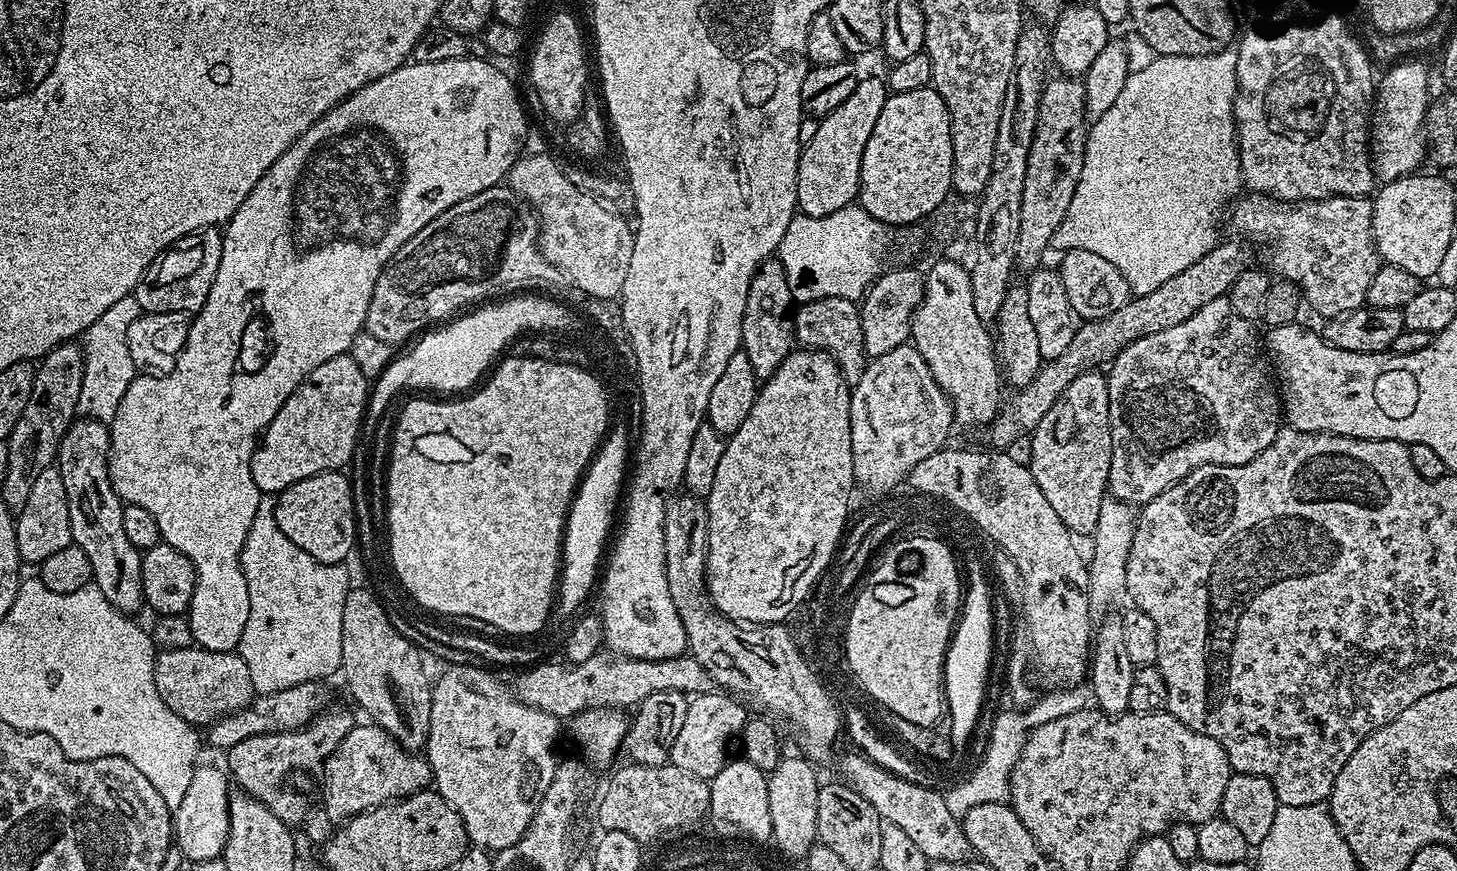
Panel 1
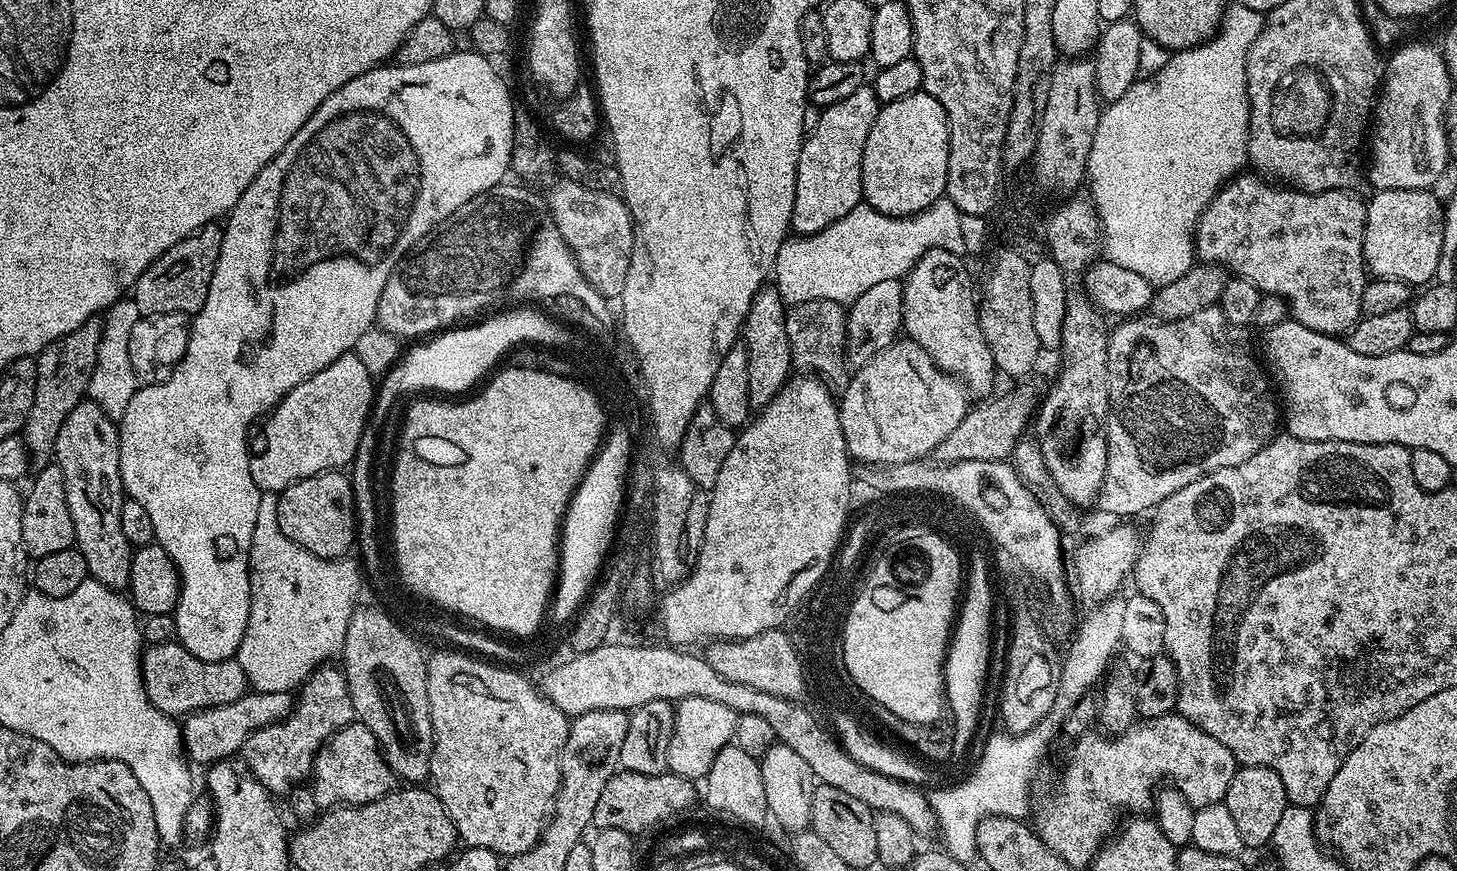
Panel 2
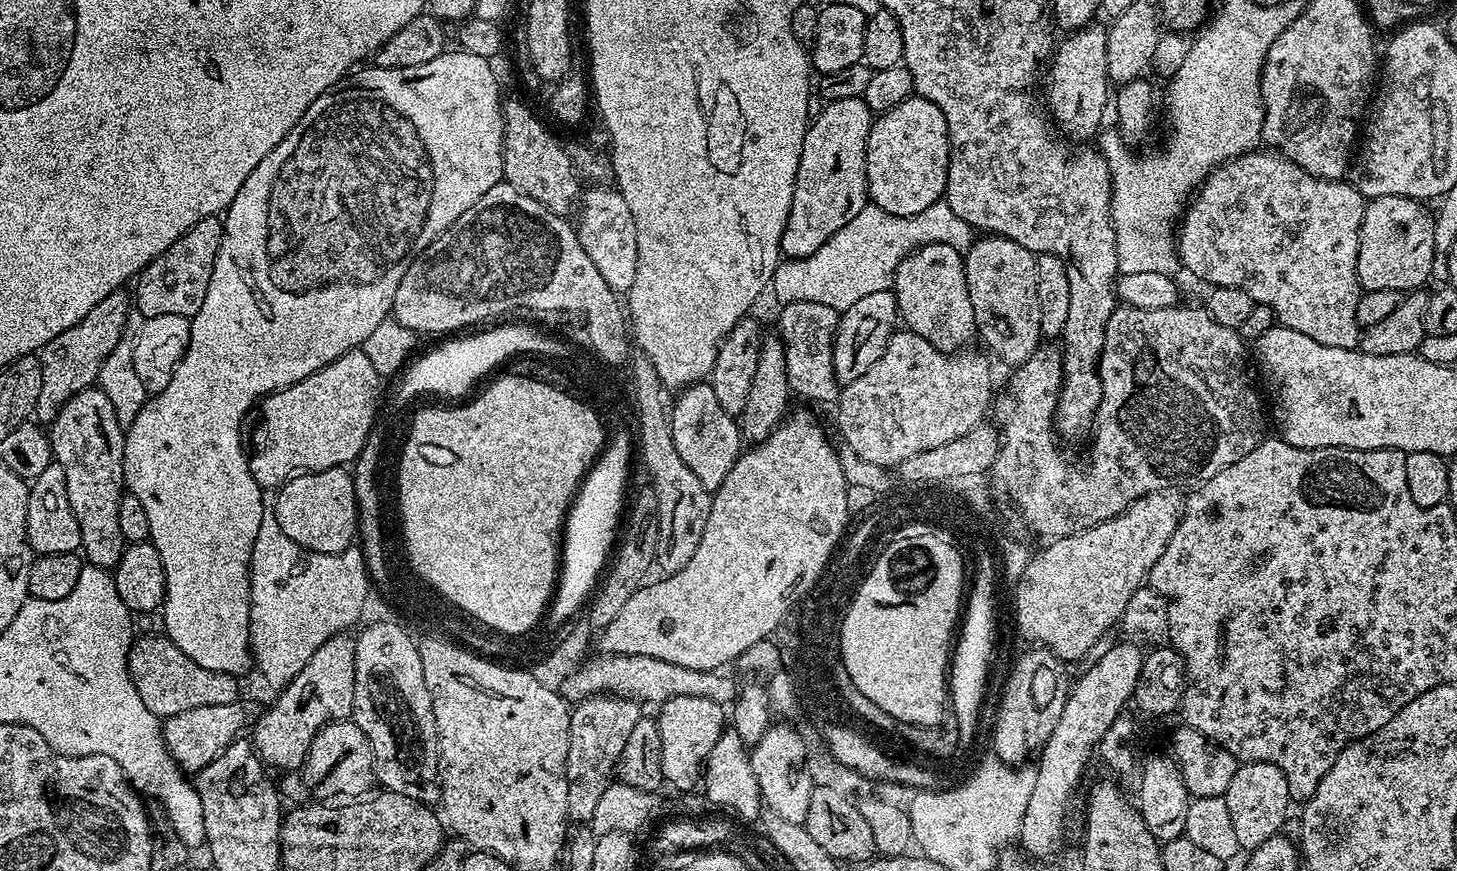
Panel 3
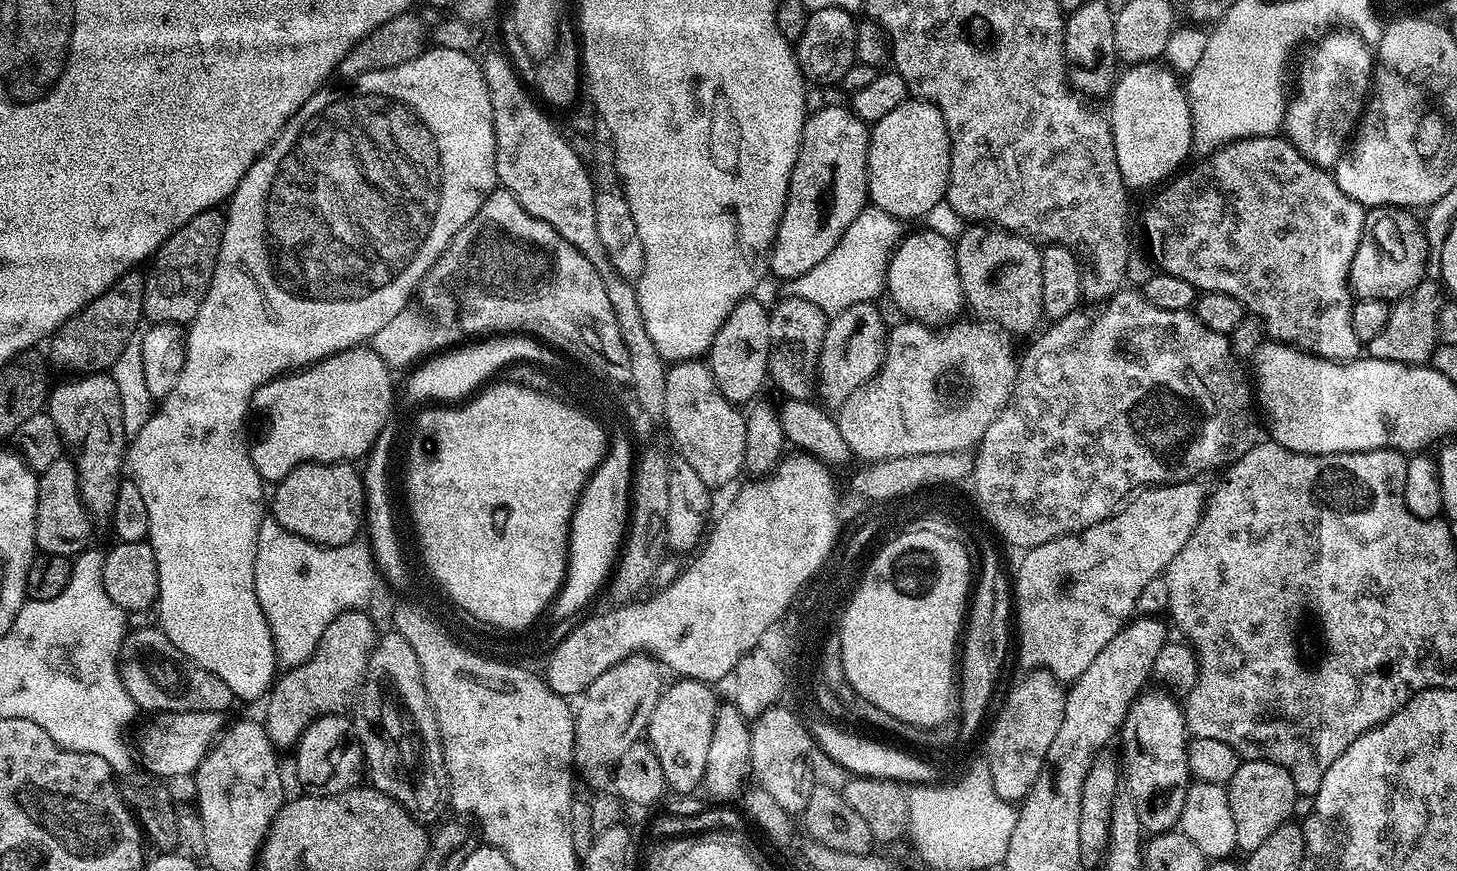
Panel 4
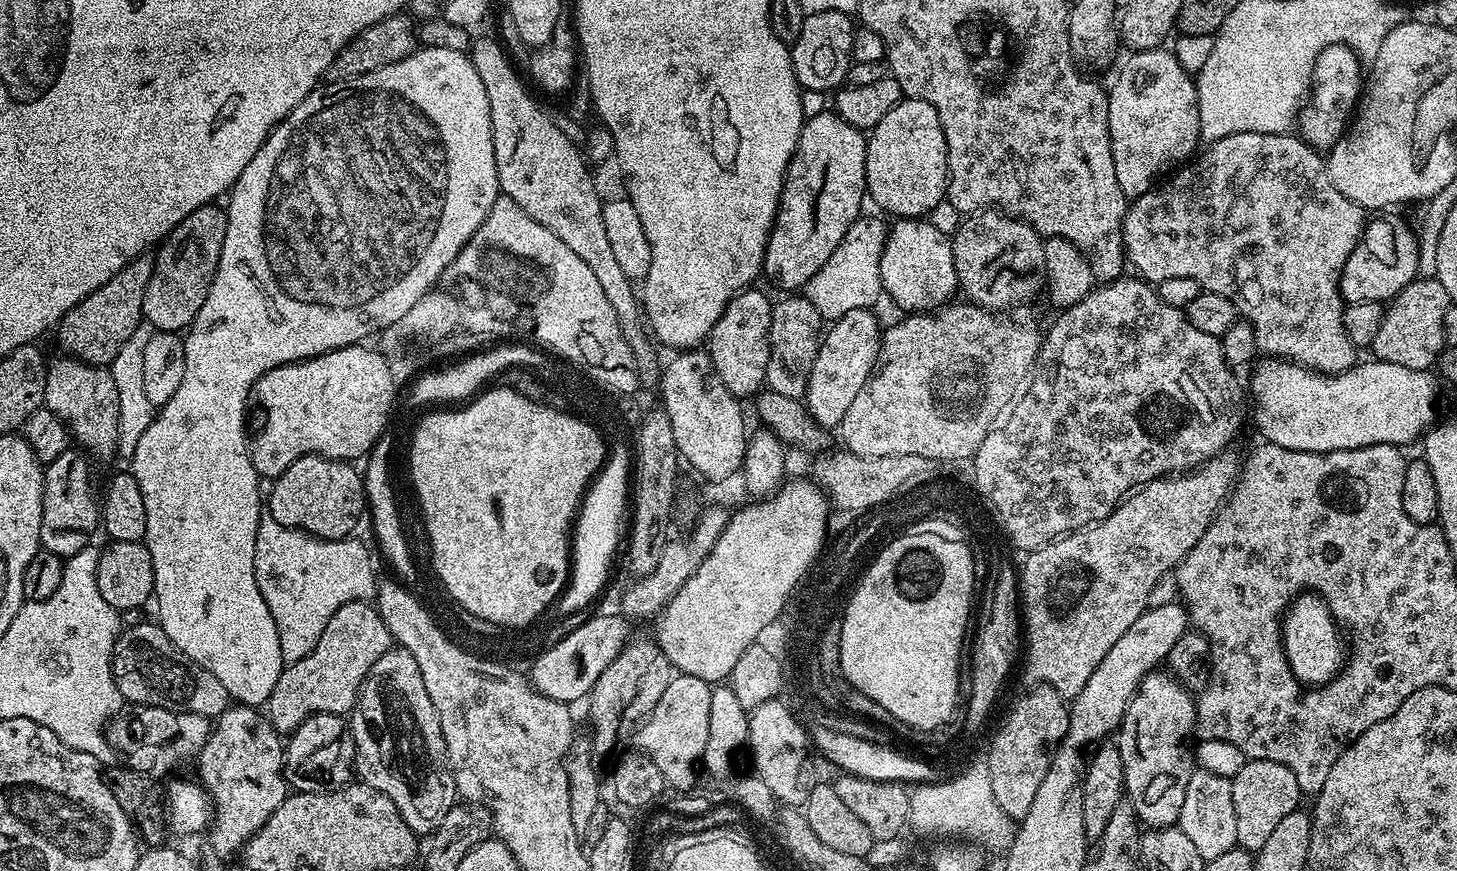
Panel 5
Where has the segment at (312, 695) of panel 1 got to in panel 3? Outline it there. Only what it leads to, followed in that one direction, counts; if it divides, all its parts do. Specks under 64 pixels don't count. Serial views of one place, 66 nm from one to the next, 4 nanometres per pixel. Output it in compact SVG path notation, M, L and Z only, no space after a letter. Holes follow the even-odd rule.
M244 699L225 702L222 706L194 706L194 710L182 710L182 714L163 717L164 744L181 772L201 772L209 762L218 758L218 754L222 754L222 750L226 750L226 746L241 739L255 725L262 711L261 705Z

